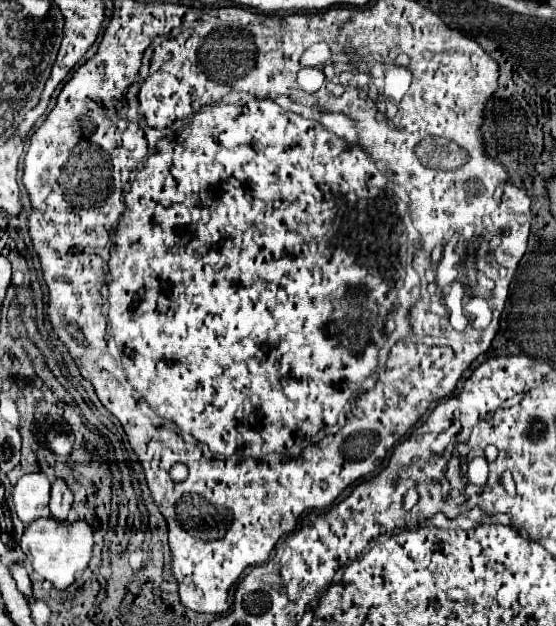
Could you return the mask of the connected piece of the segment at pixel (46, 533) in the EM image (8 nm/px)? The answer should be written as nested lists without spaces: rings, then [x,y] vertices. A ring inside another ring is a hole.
[[[40,518],[38,522],[30,522],[25,527],[19,546],[28,556],[34,572],[38,572],[44,580],[50,580],[54,588],[64,590],[68,588],[78,572],[88,568],[94,548],[94,528],[88,520],[74,520],[74,522],[58,522],[56,518]]]

